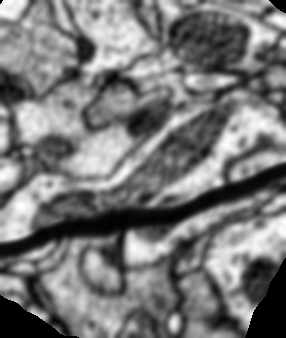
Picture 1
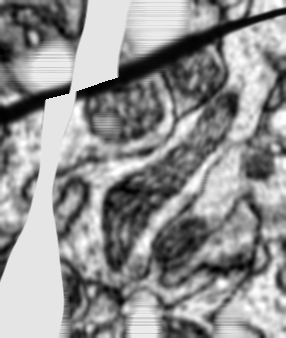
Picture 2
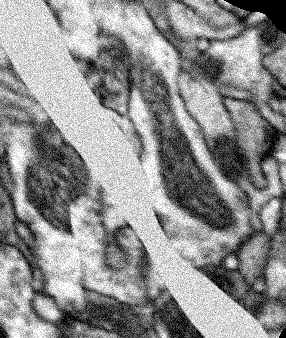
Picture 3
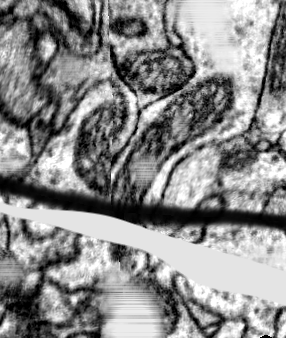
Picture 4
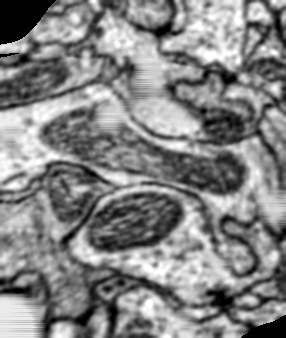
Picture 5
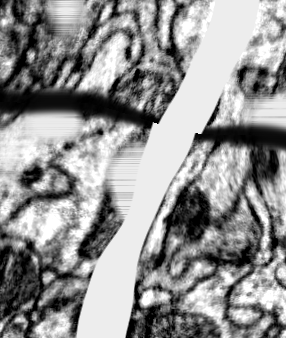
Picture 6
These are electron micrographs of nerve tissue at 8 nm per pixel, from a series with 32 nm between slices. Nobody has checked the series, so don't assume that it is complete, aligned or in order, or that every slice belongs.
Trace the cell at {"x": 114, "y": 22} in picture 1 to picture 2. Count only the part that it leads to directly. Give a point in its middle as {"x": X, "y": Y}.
{"x": 263, "y": 305}

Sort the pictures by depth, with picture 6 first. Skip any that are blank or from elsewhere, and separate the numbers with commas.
6, 3, 2, 1, 4, 5

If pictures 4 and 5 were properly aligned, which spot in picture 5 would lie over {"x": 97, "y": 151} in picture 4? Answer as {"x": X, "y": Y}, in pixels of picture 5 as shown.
{"x": 133, "y": 227}

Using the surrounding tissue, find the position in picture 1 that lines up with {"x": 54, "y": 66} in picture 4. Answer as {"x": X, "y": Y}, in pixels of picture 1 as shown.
{"x": 174, "y": 304}

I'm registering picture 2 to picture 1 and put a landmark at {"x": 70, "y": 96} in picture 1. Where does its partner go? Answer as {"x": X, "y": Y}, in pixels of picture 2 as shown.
{"x": 276, "y": 224}

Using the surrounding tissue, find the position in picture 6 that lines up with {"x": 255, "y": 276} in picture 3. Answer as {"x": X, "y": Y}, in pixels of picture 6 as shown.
{"x": 43, "y": 307}

